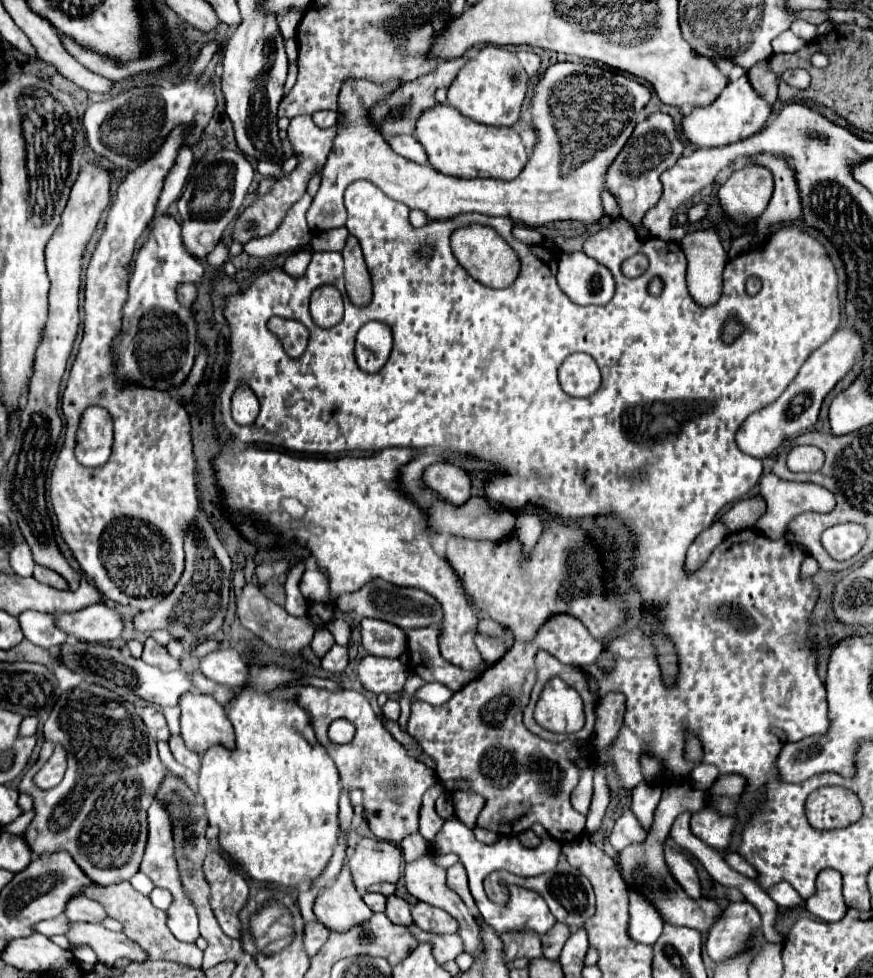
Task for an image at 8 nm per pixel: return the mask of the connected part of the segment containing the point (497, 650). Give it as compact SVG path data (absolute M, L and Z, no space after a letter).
M476 634L476 646L484 660L496 662L498 658L504 656L504 646L500 646L500 642L492 642L490 638L480 638L480 634Z

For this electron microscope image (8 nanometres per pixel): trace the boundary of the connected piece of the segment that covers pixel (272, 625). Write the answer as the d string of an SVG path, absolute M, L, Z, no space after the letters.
M246 582L242 588L242 594L238 596L238 618L242 622L242 626L246 626L248 630L252 630L256 636L260 636L266 644L274 646L274 648L282 648L286 652L300 652L302 646L308 646L312 642L312 636L316 632L316 626L312 624L312 620L308 616L304 618L296 618L290 616L284 608L276 606L272 600L268 600L260 588L252 582Z

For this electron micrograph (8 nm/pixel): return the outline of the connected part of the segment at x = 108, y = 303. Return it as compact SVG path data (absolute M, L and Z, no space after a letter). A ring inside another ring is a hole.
M184 126L174 128L160 150L156 150L150 158L146 158L138 168L130 170L124 182L116 192L116 202L108 212L106 230L92 254L92 260L86 268L86 322L84 322L84 338L80 344L80 352L70 370L70 378L62 396L62 412L66 416L66 434L64 444L58 452L52 476L50 476L50 498L54 504L54 512L58 518L58 530L78 560L80 568L88 578L94 580L96 588L108 596L110 600L132 606L138 610L148 610L156 606L176 586L180 574L184 570L184 530L196 522L198 498L194 484L194 452L192 452L192 436L190 436L190 416L184 406L176 402L170 392L164 390L148 390L142 386L112 386L112 358L108 358L108 342L112 342L112 334L116 334L116 326L120 326L120 304L124 304L124 296L128 290L128 262L134 254L134 244L148 226L154 216L158 198L164 188L164 180L170 168L176 162L178 152L184 148ZM88 406L104 406L114 418L114 446L110 460L100 468L86 468L78 464L74 456L76 446L76 430L80 422L80 414Z

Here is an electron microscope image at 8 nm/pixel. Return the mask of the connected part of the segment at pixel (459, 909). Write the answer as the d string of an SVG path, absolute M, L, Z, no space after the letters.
M428 850L424 856L420 856L418 860L414 862L408 862L406 868L404 868L404 882L406 882L406 890L408 894L412 894L414 898L426 902L426 904L432 904L432 906L438 906L442 910L446 910L448 914L452 914L458 922L460 922L460 938L466 946L466 952L472 954L472 950L476 950L478 946L478 928L476 928L476 922L472 918L472 914L468 912L466 904L460 900L460 896L456 892L452 892L448 886L446 886L446 870L442 866L436 864L436 856L438 852L436 850Z

